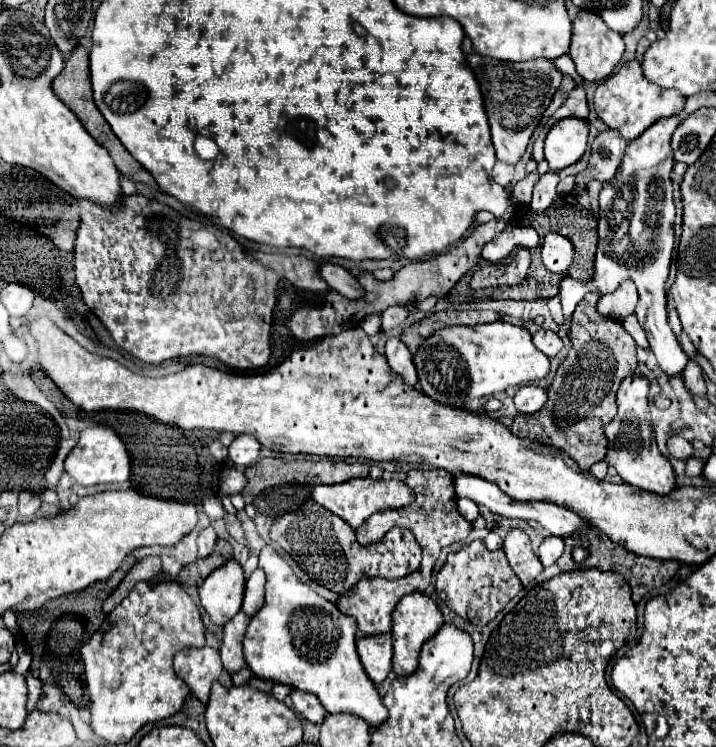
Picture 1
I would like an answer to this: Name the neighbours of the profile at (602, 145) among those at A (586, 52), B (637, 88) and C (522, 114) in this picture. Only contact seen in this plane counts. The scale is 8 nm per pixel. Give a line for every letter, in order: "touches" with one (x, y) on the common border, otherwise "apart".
A: apart
B: touches (618, 132)
C: apart

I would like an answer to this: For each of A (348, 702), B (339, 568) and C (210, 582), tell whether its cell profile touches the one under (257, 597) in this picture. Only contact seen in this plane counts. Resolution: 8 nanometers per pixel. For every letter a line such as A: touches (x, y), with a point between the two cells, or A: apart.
A: touches (264, 590)
B: apart
C: touches (243, 594)

